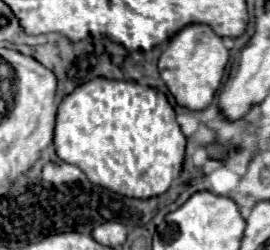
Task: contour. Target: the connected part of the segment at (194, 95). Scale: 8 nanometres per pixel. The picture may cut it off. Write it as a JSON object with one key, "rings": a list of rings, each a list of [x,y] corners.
{"rings":[[[188,24],[168,42],[168,48],[158,60],[158,70],[180,106],[190,110],[204,110],[220,86],[226,64],[228,48],[222,44],[222,38],[216,36],[206,24]]]}

